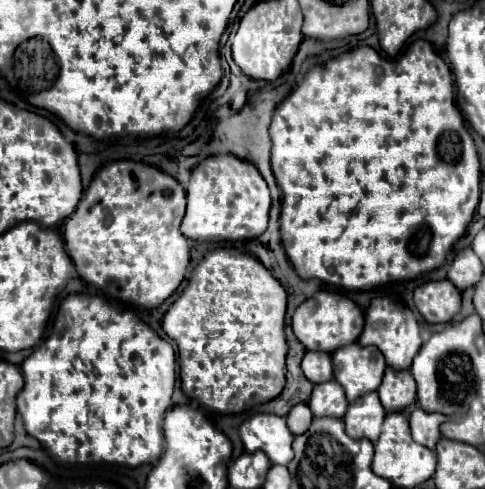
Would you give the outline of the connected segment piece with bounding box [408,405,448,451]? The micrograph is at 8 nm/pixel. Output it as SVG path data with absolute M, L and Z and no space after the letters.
M414 405L410 409L410 429L412 429L412 439L428 449L434 451L438 439L440 439L440 425L444 423L444 419L448 419L442 413L428 413L424 409L420 409L418 405Z

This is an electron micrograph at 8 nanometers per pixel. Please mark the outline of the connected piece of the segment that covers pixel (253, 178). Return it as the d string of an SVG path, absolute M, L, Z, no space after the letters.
M212 155L198 163L188 185L188 207L180 231L196 241L244 241L262 235L268 225L270 191L248 161L234 155Z

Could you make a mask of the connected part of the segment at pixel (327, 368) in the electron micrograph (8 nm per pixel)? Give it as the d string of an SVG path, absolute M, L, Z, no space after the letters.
M306 351L302 359L302 371L308 381L312 383L324 383L332 379L332 361L330 353L320 351Z

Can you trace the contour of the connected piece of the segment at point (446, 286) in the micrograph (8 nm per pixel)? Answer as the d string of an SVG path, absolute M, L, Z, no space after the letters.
M428 281L414 291L414 305L428 323L448 323L460 311L460 291L448 281Z

